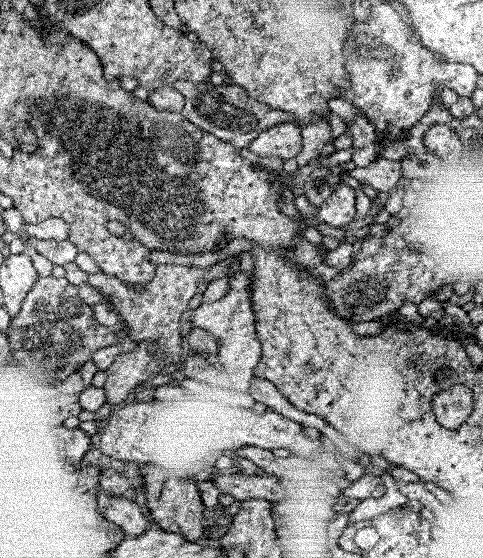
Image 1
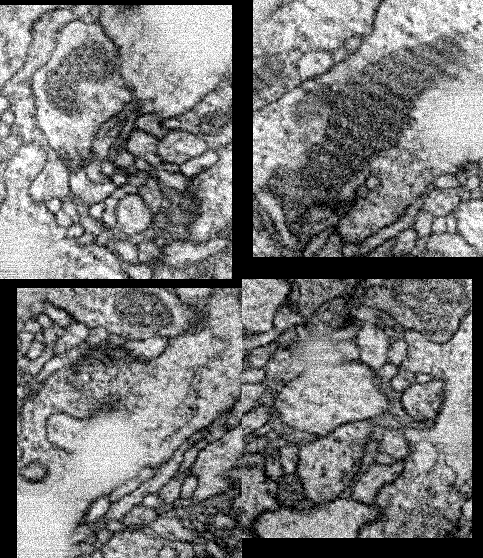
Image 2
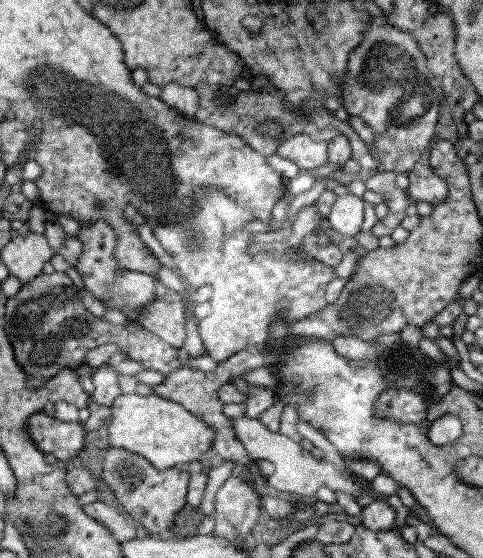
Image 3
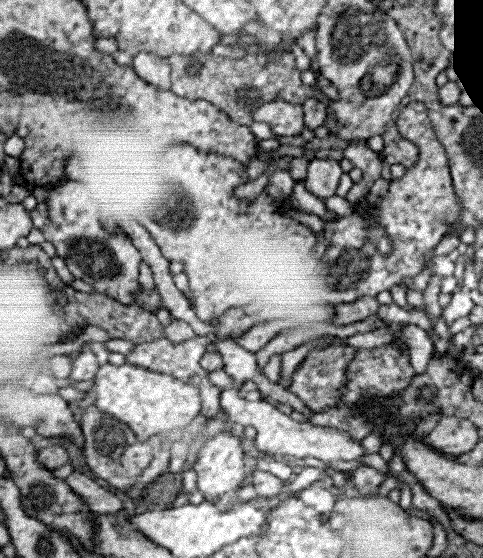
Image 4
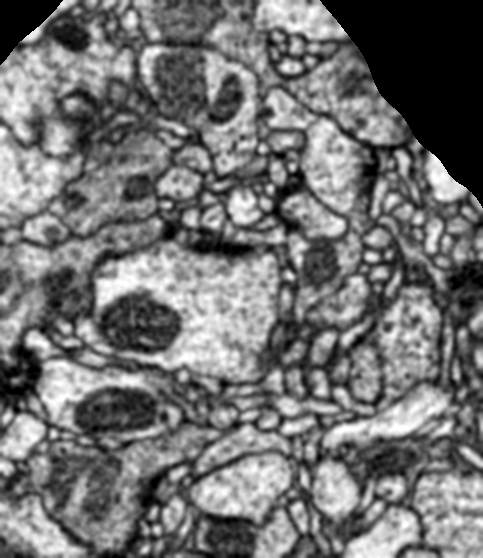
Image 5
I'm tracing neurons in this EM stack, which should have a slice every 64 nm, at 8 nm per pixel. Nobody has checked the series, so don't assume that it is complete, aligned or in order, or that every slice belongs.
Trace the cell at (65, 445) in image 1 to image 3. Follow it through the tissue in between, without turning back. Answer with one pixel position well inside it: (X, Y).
(66, 439)

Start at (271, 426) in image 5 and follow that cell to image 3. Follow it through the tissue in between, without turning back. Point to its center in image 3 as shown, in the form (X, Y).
(230, 394)

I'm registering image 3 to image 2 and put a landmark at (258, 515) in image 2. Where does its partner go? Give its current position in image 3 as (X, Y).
(225, 547)

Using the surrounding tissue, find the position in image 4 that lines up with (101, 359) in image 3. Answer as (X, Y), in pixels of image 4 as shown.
(81, 330)

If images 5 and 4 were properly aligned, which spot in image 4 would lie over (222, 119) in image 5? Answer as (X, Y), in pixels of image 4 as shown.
(359, 93)

